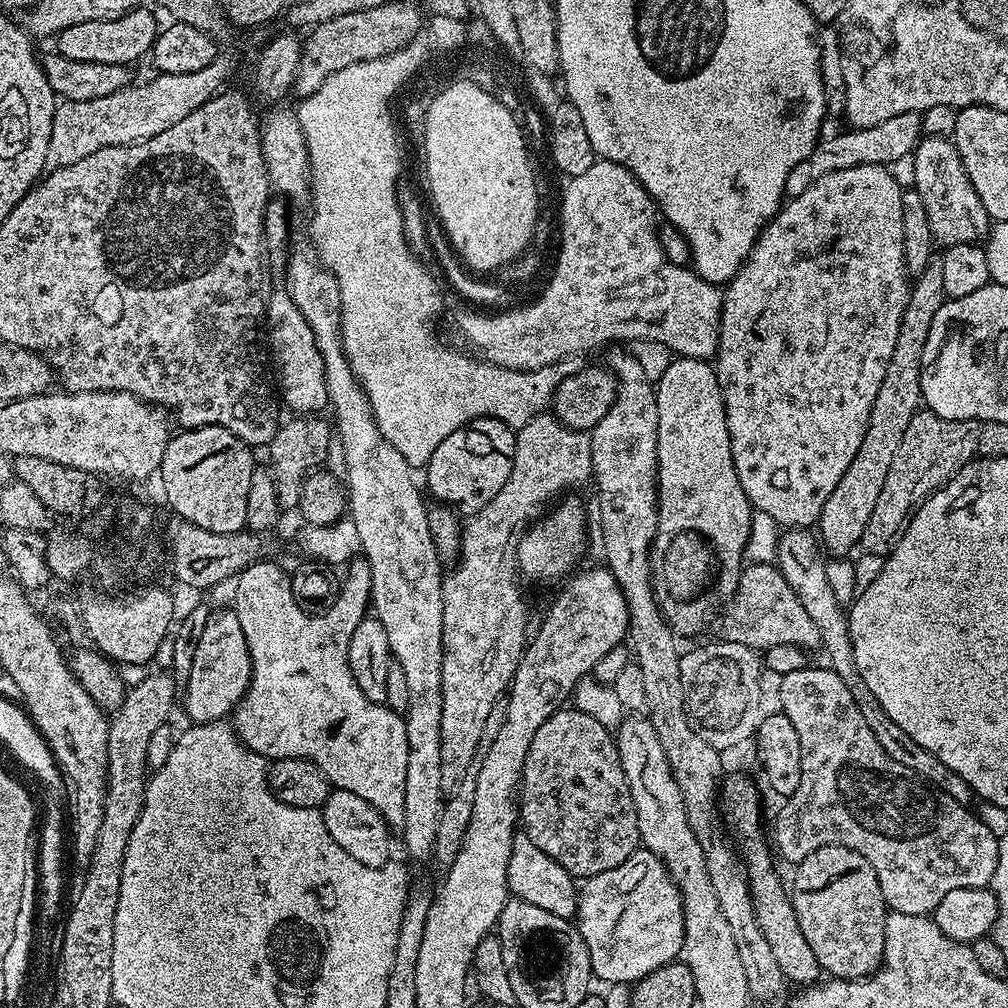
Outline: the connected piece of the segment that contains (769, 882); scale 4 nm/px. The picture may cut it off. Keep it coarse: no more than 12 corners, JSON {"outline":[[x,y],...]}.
{"outline":[[750,777],[723,781],[723,827],[744,861],[754,914],[784,979],[822,969],[776,873]]}

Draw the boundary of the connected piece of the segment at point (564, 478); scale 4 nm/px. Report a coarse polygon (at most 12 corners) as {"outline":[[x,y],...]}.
{"outline":[[536,416],[442,580],[442,784],[524,654],[516,547],[592,476],[592,437]]}

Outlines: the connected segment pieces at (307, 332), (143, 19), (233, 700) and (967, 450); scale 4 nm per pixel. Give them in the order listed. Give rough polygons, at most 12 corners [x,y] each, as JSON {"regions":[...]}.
{"regions":[[[286,290],[266,300],[266,340],[283,403],[328,404],[314,330]],[[157,13],[78,22],[55,37],[76,62],[135,65],[152,51]],[[231,607],[212,610],[182,708],[192,724],[231,717],[252,677]],[[910,418],[859,547],[887,558],[973,459],[965,421]]]}

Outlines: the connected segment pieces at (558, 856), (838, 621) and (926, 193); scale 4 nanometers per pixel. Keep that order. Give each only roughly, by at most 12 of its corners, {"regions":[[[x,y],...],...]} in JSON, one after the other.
{"regions":[[[538,726],[518,820],[574,878],[641,847],[613,733]],[[809,529],[776,566],[888,757],[969,807],[969,784],[893,722],[858,673],[847,613]],[[924,136],[914,191],[940,246],[990,221],[951,139]]]}

